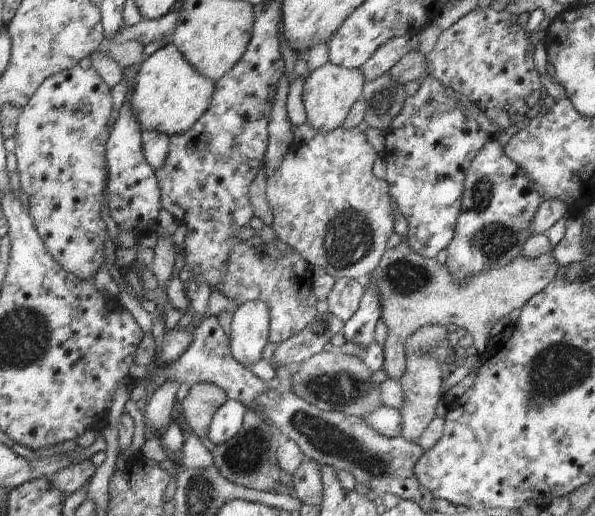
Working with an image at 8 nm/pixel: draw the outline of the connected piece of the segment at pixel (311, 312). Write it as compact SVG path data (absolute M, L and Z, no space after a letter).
M277 238L258 247L244 241L231 250L227 273L218 291L224 297L236 300L239 306L248 301L263 300L269 306L269 341L279 345L304 330L318 314L317 299L310 285L306 286L306 280L308 263L291 246Z

